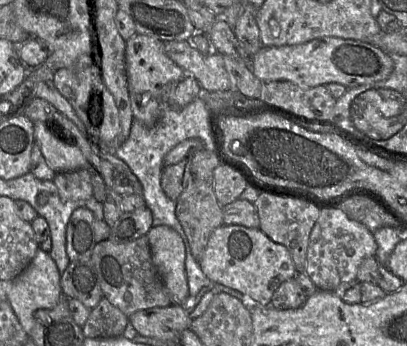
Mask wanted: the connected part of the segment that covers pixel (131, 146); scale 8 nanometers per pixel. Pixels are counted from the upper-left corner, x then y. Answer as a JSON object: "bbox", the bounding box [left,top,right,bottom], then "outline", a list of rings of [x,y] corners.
{"bbox":[116,98,221,297],"outline":[[[197,98],[181,108],[164,107],[159,122],[153,127],[147,127],[134,120],[128,138],[116,149],[116,155],[123,160],[136,175],[142,185],[142,196],[146,206],[152,211],[153,226],[169,226],[175,229],[183,238],[186,259],[185,270],[190,297],[195,297],[199,291],[213,282],[203,273],[200,263],[193,257],[189,242],[181,223],[176,215],[176,201],[171,200],[161,187],[161,177],[164,169],[165,156],[181,142],[198,138],[203,142],[204,149],[213,151],[213,139],[221,139],[220,119],[221,108],[211,110],[203,98]]]}

